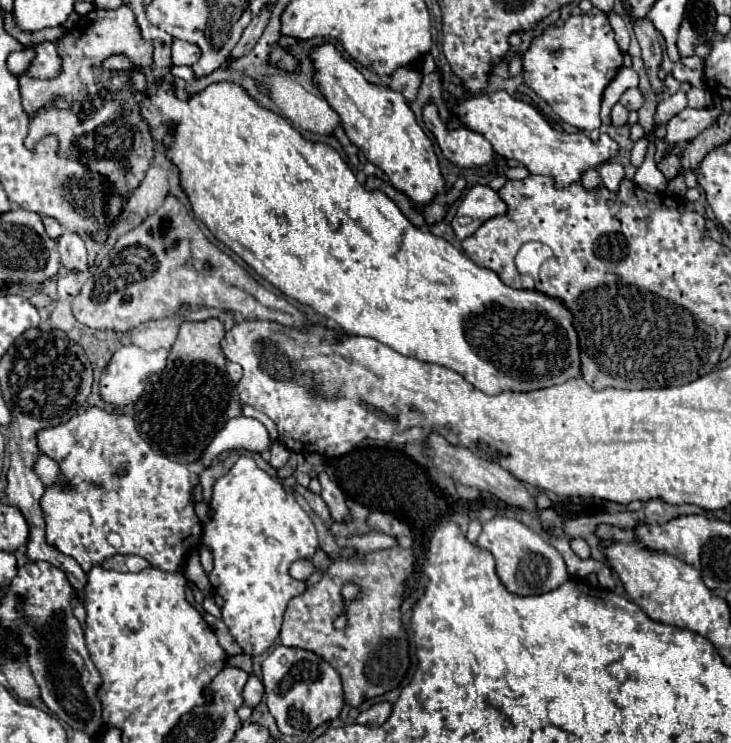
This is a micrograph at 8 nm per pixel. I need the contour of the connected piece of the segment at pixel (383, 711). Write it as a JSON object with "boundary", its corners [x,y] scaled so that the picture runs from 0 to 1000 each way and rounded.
{"boundary":[[[529,943],[516,946],[516,949],[505,952],[502,957],[497,957],[497,960],[488,965],[488,973],[502,976],[502,978],[518,978],[518,976],[524,976],[524,973],[532,968],[535,954],[538,954],[538,952],[535,952],[535,946],[529,946]]]}

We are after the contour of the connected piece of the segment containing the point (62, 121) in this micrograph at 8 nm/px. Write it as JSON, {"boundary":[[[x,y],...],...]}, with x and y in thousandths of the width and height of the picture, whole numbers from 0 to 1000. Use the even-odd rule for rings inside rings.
{"boundary":[[[166,7],[155,15],[127,12],[108,26],[105,39],[92,42],[78,55],[78,69],[86,77],[86,98],[67,109],[53,109],[31,101],[26,106],[31,147],[42,155],[37,198],[73,179],[81,184],[81,209],[108,214],[122,227],[146,238],[157,260],[182,260],[198,238],[209,217],[209,184],[201,163],[193,155],[196,125],[179,120],[176,96],[146,96],[141,82],[152,74],[171,74],[182,90],[198,96],[209,87],[209,61],[196,52],[185,17]],[[75,131],[97,136],[94,149],[81,149],[70,139]]]}

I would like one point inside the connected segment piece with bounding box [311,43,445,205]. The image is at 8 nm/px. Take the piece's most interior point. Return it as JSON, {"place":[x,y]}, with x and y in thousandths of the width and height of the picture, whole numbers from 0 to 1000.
{"place":[514,160]}

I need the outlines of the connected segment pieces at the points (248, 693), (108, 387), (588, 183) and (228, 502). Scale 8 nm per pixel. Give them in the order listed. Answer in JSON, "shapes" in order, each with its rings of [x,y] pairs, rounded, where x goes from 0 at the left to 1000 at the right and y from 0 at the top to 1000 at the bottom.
{"shapes":[[[[341,908],[341,917],[338,917],[335,930],[332,930],[332,938],[335,938],[335,949],[338,949],[341,954],[346,954],[346,952],[354,949],[354,943],[357,943],[357,938],[360,938],[360,919],[357,919],[354,911]]],[[[174,464],[174,467],[166,467],[155,475],[149,491],[144,494],[144,499],[138,502],[138,513],[135,513],[135,529],[138,529],[138,537],[155,548],[155,550],[168,550],[174,545],[185,545],[190,540],[190,534],[196,532],[198,526],[198,510],[215,499],[223,499],[226,494],[226,486],[228,486],[228,470],[215,470],[215,472],[196,472],[193,467],[187,464]]],[[[806,227],[806,230],[798,236],[795,249],[798,249],[800,254],[819,254],[819,252],[822,252],[822,238],[819,238],[819,233],[817,233],[814,227]]],[[[332,610],[332,612],[324,618],[324,623],[316,629],[316,634],[313,634],[311,639],[305,639],[302,645],[297,645],[297,650],[294,650],[291,672],[289,672],[289,701],[278,707],[278,734],[280,734],[280,736],[289,742],[289,747],[291,747],[291,769],[286,771],[289,790],[291,790],[291,793],[305,803],[305,809],[308,809],[308,814],[305,814],[305,820],[302,820],[302,833],[305,833],[305,838],[313,844],[313,852],[319,855],[319,860],[330,868],[330,873],[332,873],[338,882],[346,884],[346,882],[363,879],[363,876],[376,865],[376,860],[382,857],[382,847],[384,847],[384,838],[387,838],[387,828],[390,828],[393,812],[395,812],[404,801],[412,801],[412,798],[417,795],[417,785],[415,785],[415,782],[406,782],[406,779],[401,779],[401,777],[395,774],[395,763],[398,763],[398,758],[406,755],[406,752],[425,752],[425,750],[431,747],[431,742],[434,742],[434,715],[431,715],[431,709],[428,709],[428,701],[425,701],[423,693],[409,682],[409,677],[404,674],[404,669],[398,669],[398,666],[390,664],[390,658],[384,655],[382,647],[371,645],[363,634],[357,634],[357,631],[349,626],[349,620],[343,618],[343,612],[335,612],[335,610]]]]}

